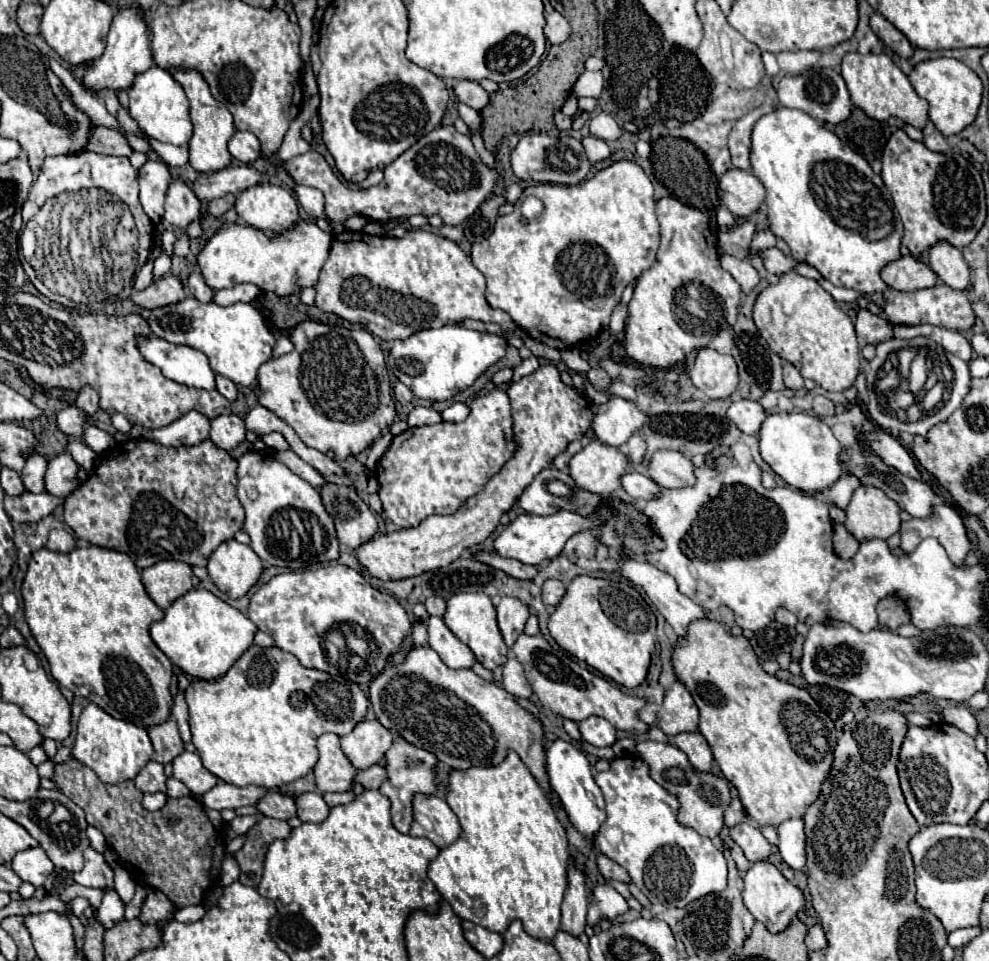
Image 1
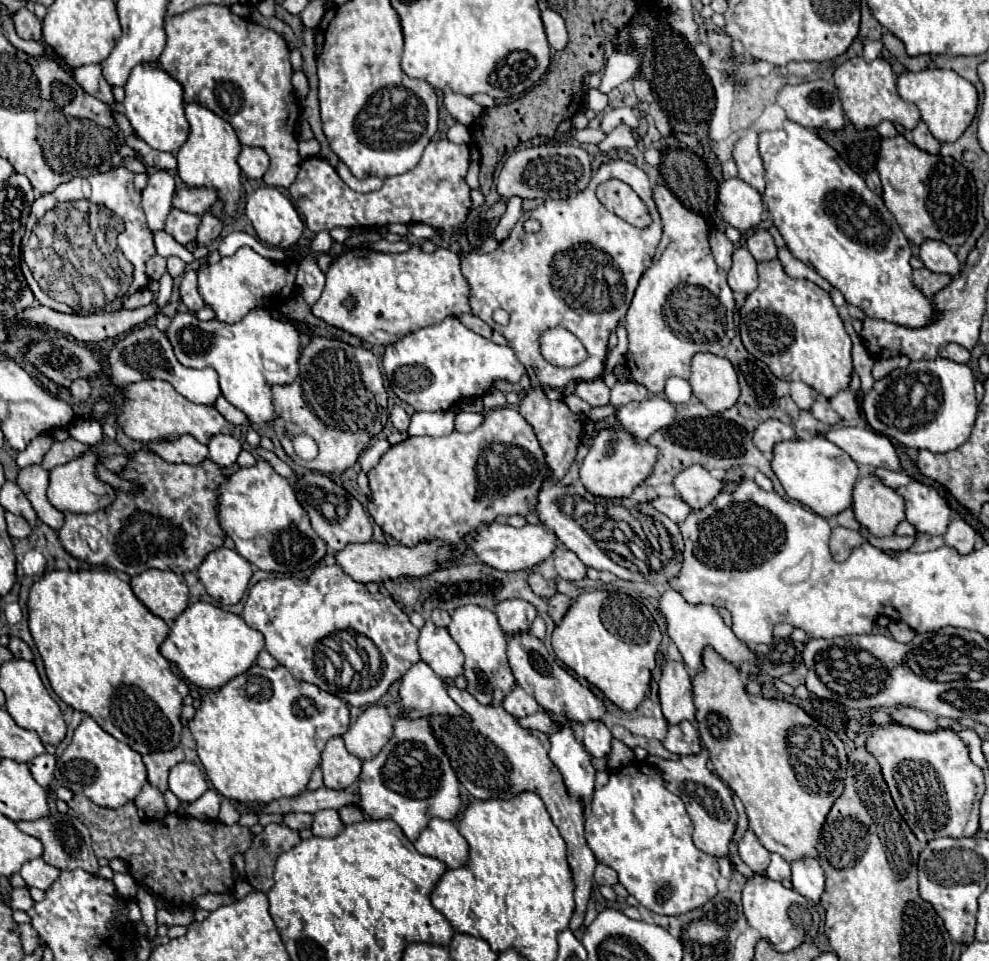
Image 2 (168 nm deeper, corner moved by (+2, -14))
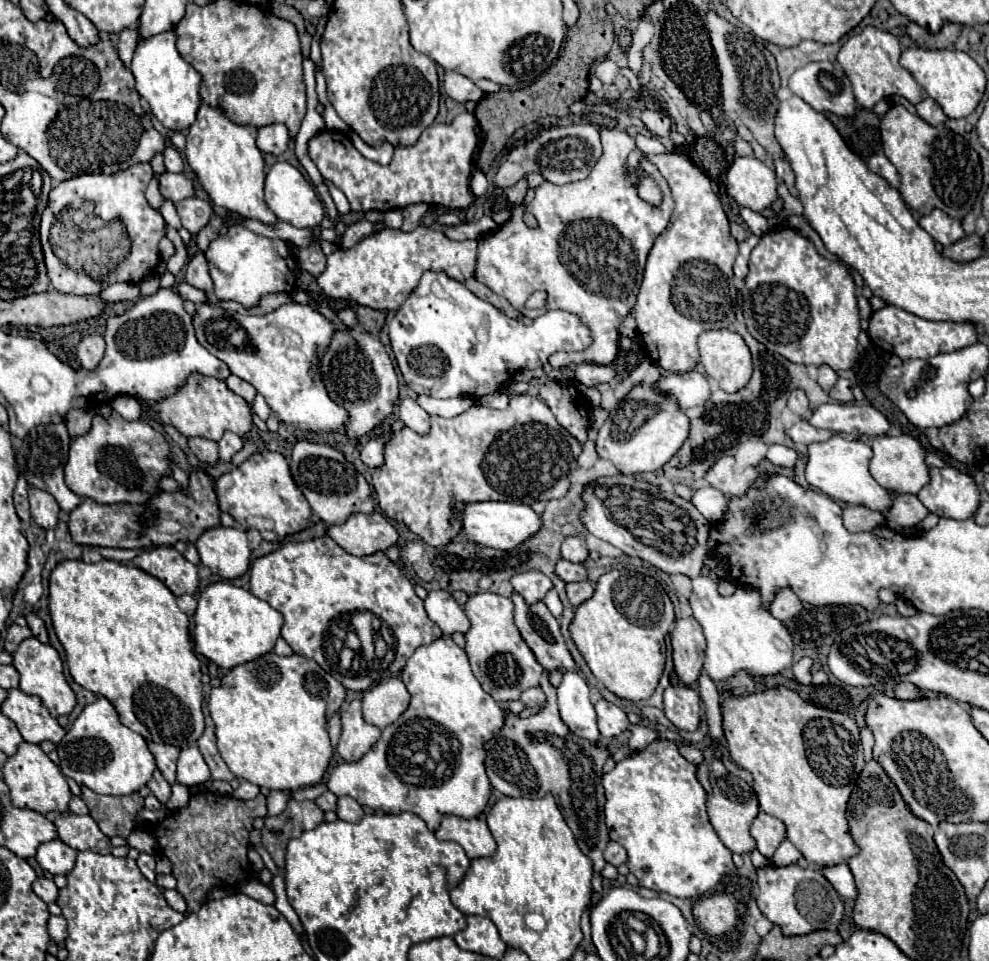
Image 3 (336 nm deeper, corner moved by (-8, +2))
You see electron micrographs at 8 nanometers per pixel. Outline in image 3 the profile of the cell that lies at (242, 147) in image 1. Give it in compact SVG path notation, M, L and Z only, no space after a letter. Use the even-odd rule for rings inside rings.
M271 124L271 126L259 128L257 148L261 152L279 156L287 150L287 146L289 146L289 132L287 132L285 124Z

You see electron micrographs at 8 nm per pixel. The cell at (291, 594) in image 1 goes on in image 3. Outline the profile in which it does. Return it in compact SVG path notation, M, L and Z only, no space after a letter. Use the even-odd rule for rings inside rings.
M329 536L311 540L311 542L287 544L287 546L281 546L273 554L257 558L253 562L253 568L251 568L251 592L257 598L269 602L279 614L283 614L285 622L283 622L283 628L281 628L281 636L293 648L293 652L299 654L299 656L315 660L323 670L327 670L332 676L335 676L343 686L345 686L345 676L337 670L337 666L331 666L325 660L325 650L323 650L324 634L335 616L346 612L369 610L393 630L393 638L395 638L395 660L391 664L391 674L393 676L397 676L405 668L407 660L411 658L411 654L417 648L429 646L431 642L441 638L439 628L429 620L429 616L423 608L423 600L415 594L411 582L401 574L397 564L389 562L389 558L383 552L379 552L375 556L357 558L357 556L345 552L343 548L339 548Z

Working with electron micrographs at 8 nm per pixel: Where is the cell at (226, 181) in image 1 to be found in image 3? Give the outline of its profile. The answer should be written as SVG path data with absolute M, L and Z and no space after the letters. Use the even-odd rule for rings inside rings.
M165 172L165 174L159 176L159 184L161 184L163 198L169 198L173 202L179 202L179 200L195 196L195 184L183 172L179 172L179 174Z

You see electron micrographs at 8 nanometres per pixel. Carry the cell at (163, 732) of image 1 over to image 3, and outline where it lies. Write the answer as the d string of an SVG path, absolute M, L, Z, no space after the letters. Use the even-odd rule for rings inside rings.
M149 742L149 750L151 754L155 756L157 760L157 768L159 772L165 776L165 780L169 784L175 784L177 782L177 776L175 776L175 768L177 768L177 758L179 758L179 748L177 746L169 746L169 744L155 744L155 742Z

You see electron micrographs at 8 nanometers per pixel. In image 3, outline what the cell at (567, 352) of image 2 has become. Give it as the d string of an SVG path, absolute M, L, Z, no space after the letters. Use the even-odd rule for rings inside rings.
M443 272L423 274L415 292L393 316L389 324L389 338L399 370L405 382L417 394L427 394L433 398L471 396L473 400L497 392L521 370L533 370L537 366L543 366L553 352L581 352L587 350L593 342L589 326L577 314L565 310L549 310L543 316L535 318L533 324L525 326L513 318L507 318L485 300L479 300L475 294L467 292L465 284L447 278Z

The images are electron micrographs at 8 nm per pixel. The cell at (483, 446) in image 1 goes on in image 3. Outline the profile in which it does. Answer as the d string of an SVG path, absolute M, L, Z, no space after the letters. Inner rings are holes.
M513 394L505 410L471 406L455 418L431 416L431 430L427 434L417 434L407 426L393 432L391 440L385 444L385 462L373 472L373 488L381 510L389 518L403 522L425 544L443 546L463 530L461 512L469 502L507 500L531 504L533 500L547 502L565 496L569 478L577 470L579 454L579 442L557 424L545 402L529 394Z

